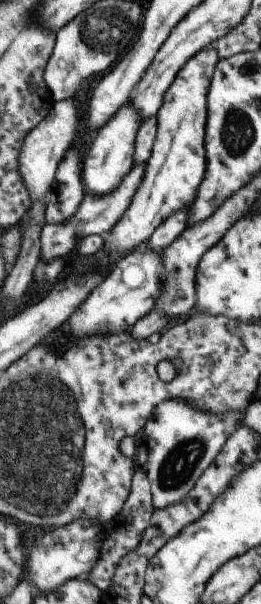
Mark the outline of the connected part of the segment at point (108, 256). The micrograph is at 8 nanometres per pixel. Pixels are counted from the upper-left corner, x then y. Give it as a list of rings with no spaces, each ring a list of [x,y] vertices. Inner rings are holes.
[[[213,44],[207,45],[203,50],[196,52],[179,69],[175,78],[171,81],[170,87],[165,91],[161,106],[156,112],[156,133],[152,144],[149,158],[145,162],[144,173],[140,185],[135,191],[133,198],[128,204],[127,210],[124,210],[123,216],[110,228],[109,232],[101,233],[102,248],[99,249],[90,258],[93,270],[102,271],[111,270],[121,257],[129,254],[141,241],[148,240],[153,229],[166,217],[172,215],[172,212],[180,208],[187,208],[193,202],[196,190],[201,184],[205,172],[204,157],[204,128],[206,119],[206,94],[212,77],[212,72],[218,56]]]

